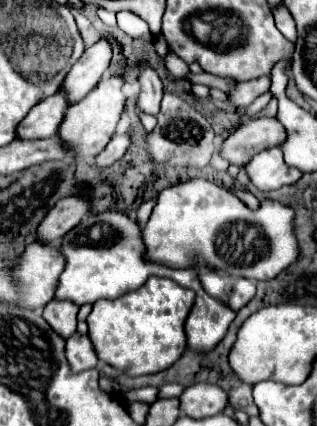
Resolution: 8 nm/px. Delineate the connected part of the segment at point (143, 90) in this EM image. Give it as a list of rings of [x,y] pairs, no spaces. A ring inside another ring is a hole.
[[[140,60],[138,70],[140,70],[140,76],[138,76],[138,82],[140,82],[138,106],[140,106],[144,112],[158,114],[158,110],[160,110],[160,100],[162,100],[162,94],[164,94],[162,80],[160,80],[158,72],[156,72],[146,60]]]

